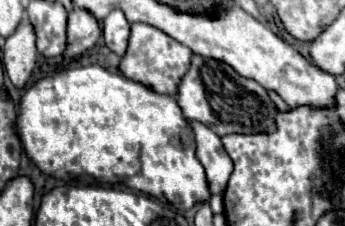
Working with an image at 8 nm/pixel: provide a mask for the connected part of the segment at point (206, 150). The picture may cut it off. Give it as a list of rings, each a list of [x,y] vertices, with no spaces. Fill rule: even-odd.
[[[188,122],[188,124],[194,132],[196,158],[204,166],[210,194],[222,196],[226,190],[228,178],[232,174],[232,160],[226,154],[220,138],[206,124],[200,124],[200,122]]]

